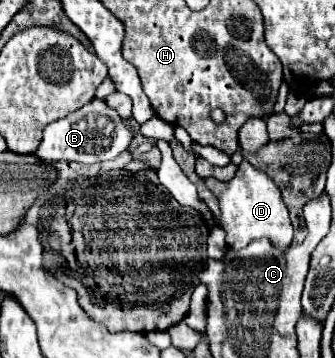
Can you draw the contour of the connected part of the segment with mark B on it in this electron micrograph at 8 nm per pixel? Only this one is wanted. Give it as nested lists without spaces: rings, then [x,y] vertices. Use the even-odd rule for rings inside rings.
[[[93,99],[71,115],[47,125],[43,131],[43,141],[37,147],[35,155],[41,161],[79,161],[79,163],[103,163],[115,159],[123,151],[131,147],[135,139],[133,129],[119,117],[115,109],[111,109],[105,101]]]

